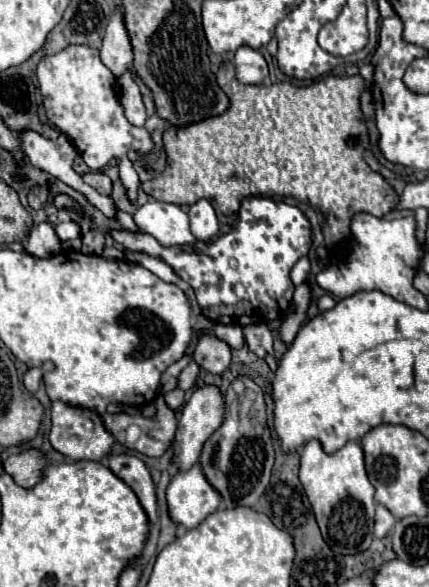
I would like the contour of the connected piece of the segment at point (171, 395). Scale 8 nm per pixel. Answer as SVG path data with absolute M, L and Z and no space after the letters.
M171 390L171 392L167 392L167 394L165 394L165 402L167 402L167 406L173 408L173 410L181 408L181 406L185 404L185 394L183 394L183 390Z

